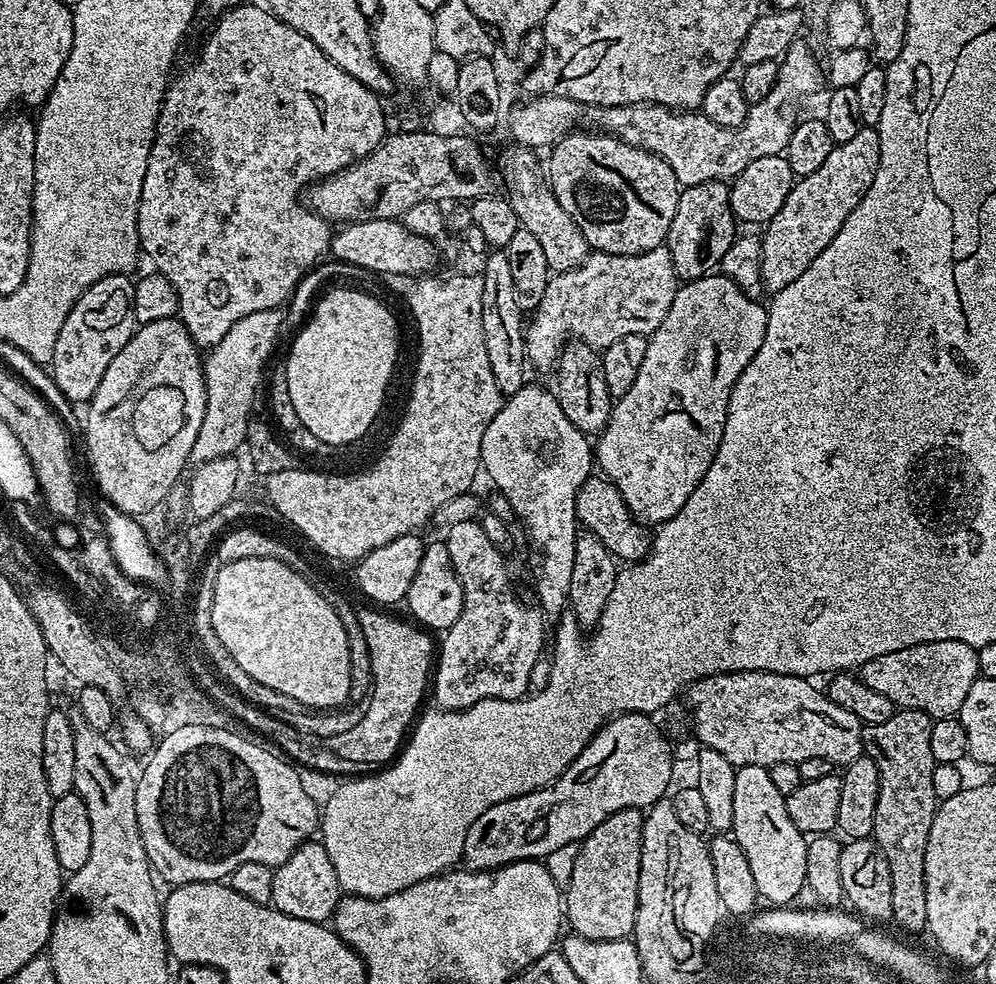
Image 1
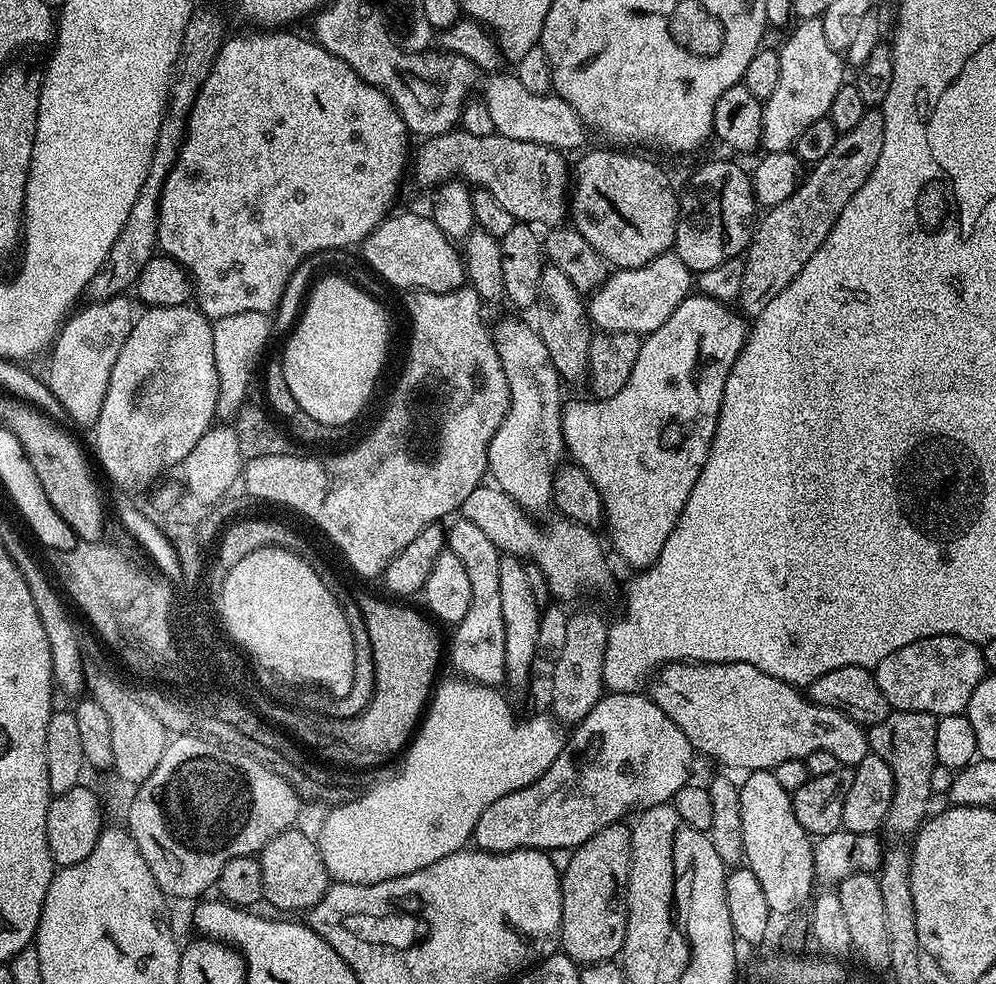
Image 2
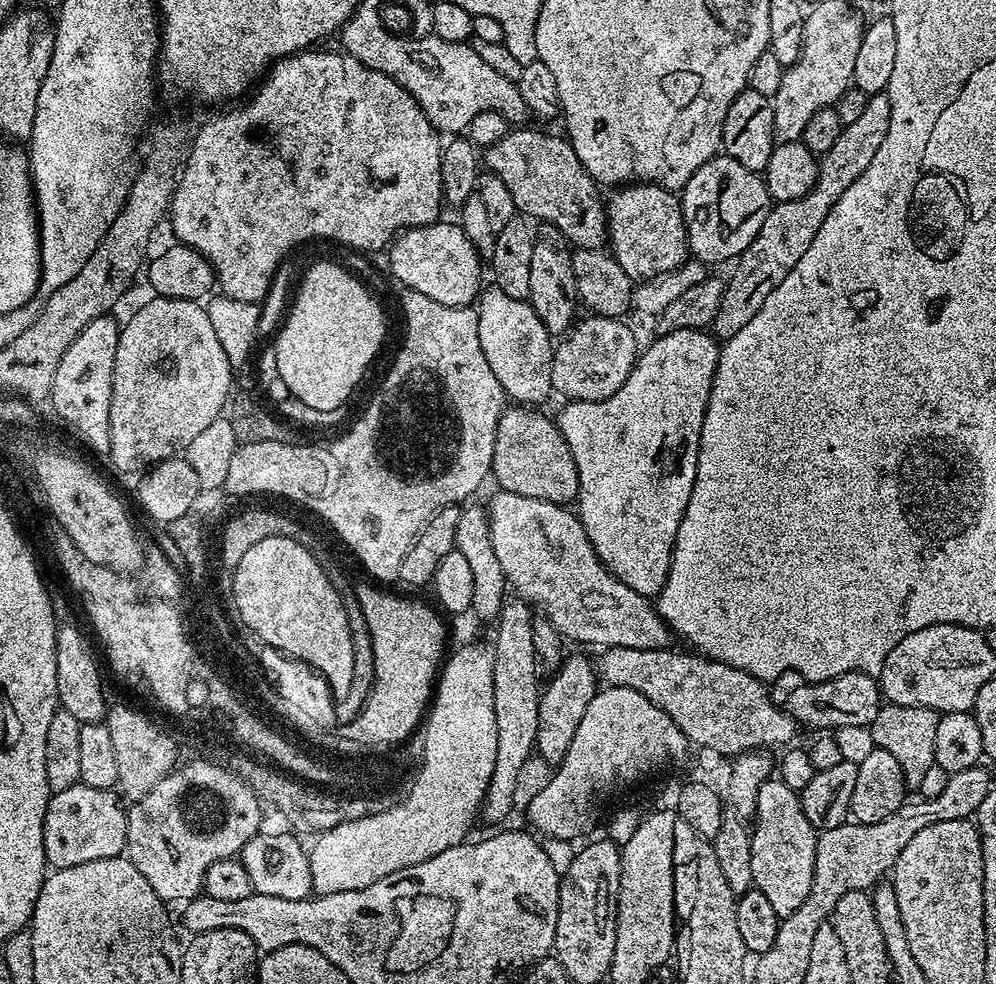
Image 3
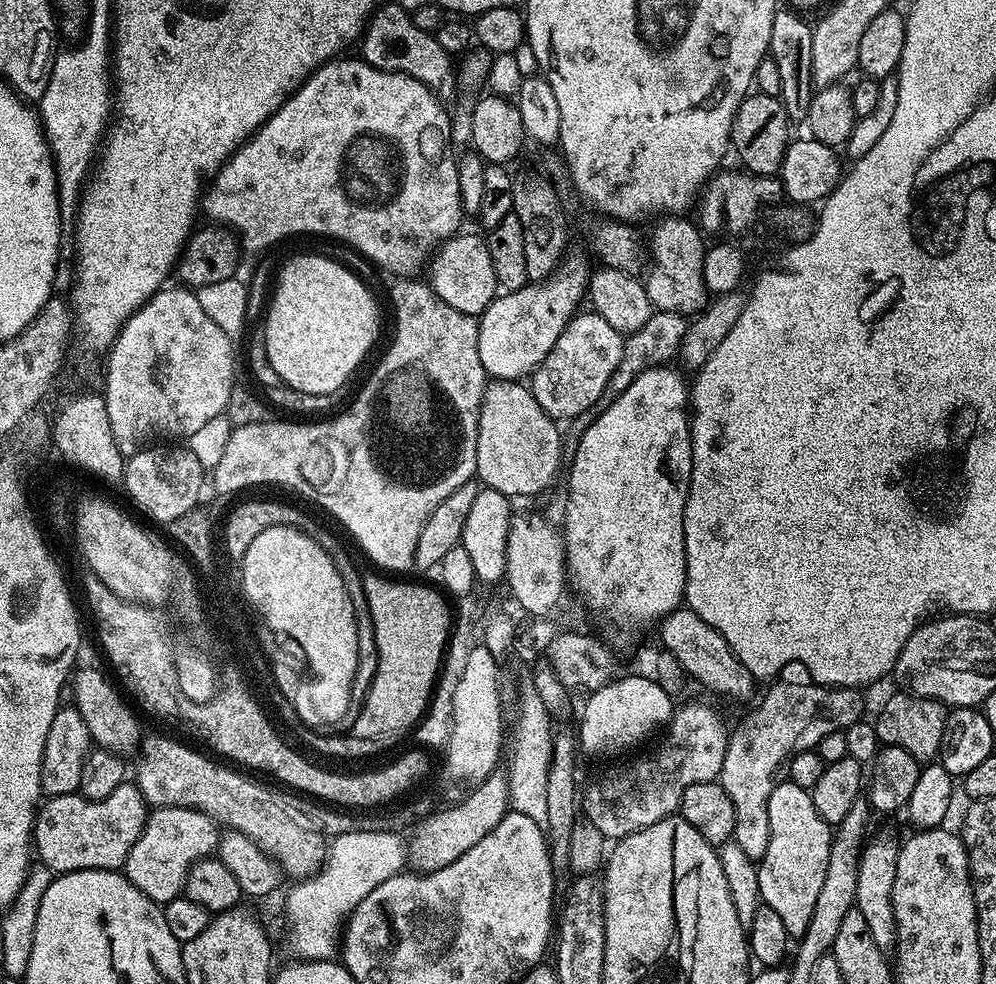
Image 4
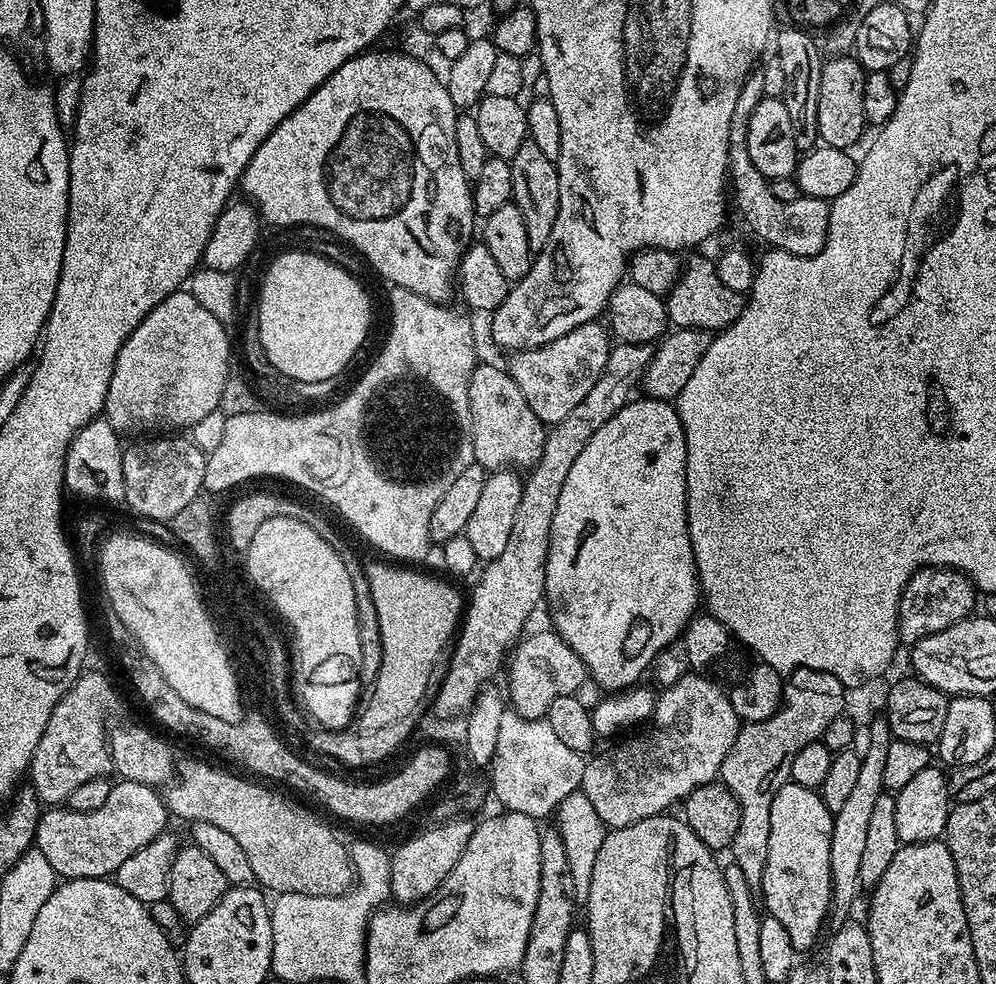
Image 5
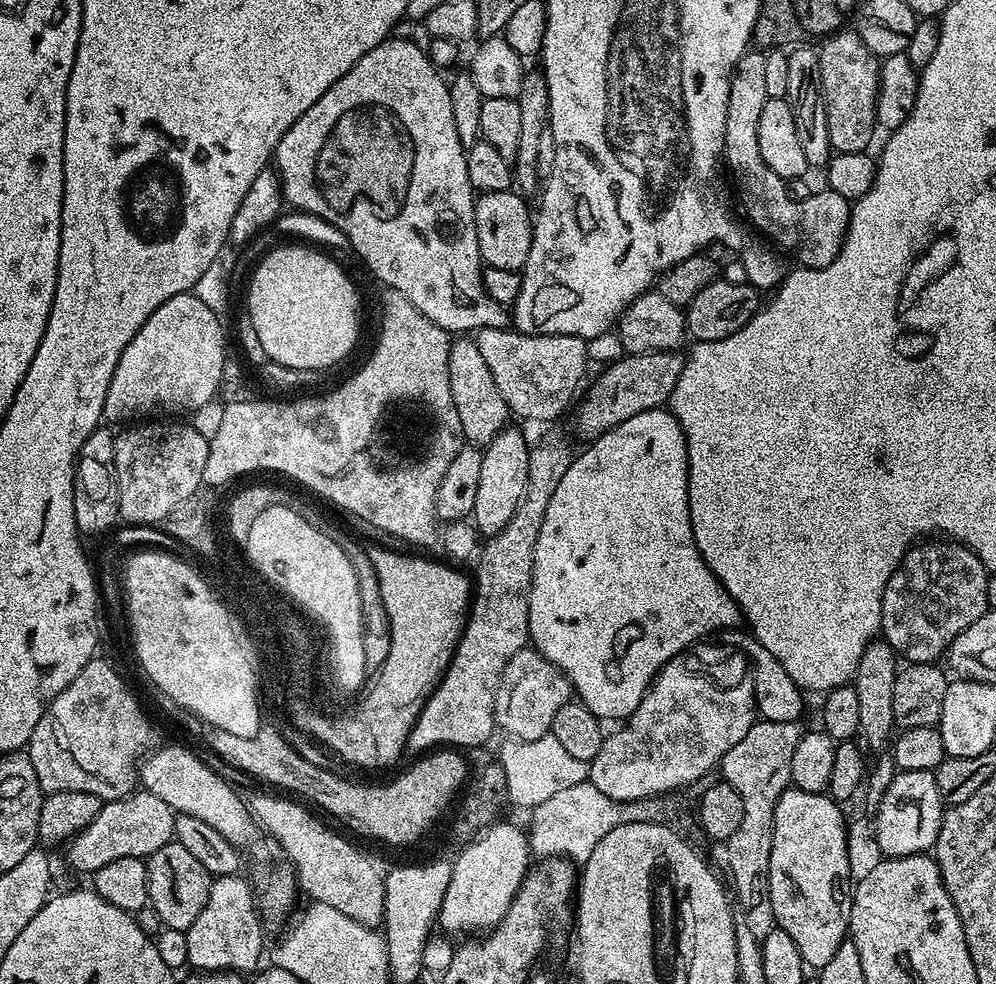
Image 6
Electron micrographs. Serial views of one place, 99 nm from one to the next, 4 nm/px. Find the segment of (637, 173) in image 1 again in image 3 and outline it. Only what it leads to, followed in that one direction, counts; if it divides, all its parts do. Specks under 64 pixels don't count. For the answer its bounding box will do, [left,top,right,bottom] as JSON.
[606,182,690,282]

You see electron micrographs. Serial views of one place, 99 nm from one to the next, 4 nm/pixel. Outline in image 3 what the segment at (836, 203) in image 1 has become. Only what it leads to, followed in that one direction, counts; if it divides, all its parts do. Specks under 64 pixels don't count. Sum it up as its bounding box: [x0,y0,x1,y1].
[710,91,890,342]

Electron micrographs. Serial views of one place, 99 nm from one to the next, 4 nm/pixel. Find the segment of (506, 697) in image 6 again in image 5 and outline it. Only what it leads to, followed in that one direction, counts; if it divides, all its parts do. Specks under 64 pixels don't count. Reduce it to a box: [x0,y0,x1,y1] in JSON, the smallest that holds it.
[506,631,589,720]

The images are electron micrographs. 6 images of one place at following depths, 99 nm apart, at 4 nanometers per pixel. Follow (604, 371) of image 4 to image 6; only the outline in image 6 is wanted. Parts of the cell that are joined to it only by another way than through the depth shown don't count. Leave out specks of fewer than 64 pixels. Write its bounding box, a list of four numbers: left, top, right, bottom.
[474,327,589,420]

